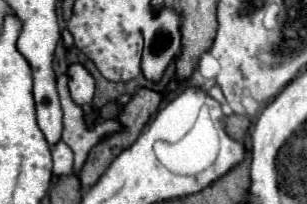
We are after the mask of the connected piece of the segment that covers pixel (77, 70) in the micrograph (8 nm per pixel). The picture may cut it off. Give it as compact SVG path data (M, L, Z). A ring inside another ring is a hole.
M71 64L67 70L69 76L69 90L71 90L71 98L75 100L75 104L85 106L93 100L93 92L95 92L95 80L91 76L91 72L83 66L83 64Z

